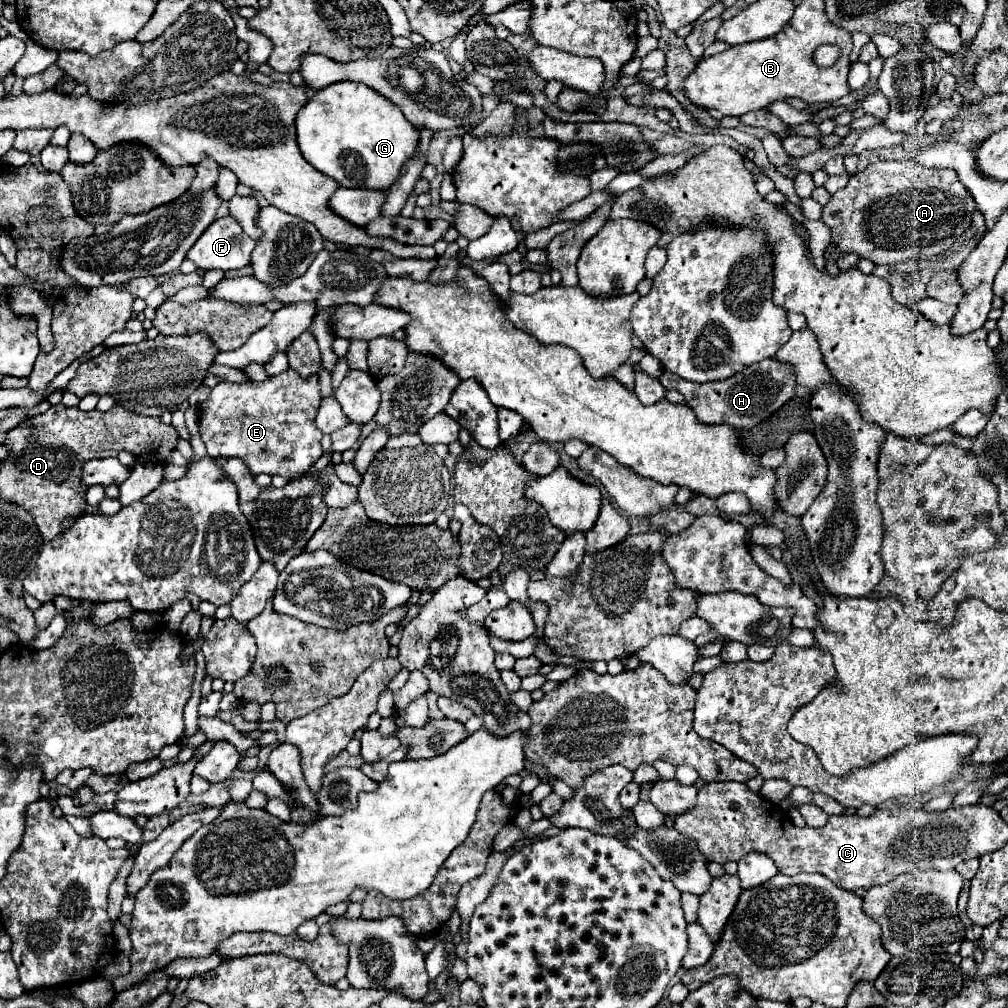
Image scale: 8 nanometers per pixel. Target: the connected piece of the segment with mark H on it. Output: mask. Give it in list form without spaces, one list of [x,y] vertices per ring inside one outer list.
[[[775,358],[751,364],[749,368],[743,368],[741,372],[733,374],[727,380],[717,382],[687,382],[679,376],[673,376],[673,372],[663,372],[659,378],[665,388],[679,390],[685,396],[685,402],[695,410],[697,418],[705,424],[731,424],[735,428],[753,428],[765,418],[769,418],[773,412],[777,412],[785,402],[789,402],[795,396],[797,390],[797,376],[793,372],[791,364],[781,364]]]

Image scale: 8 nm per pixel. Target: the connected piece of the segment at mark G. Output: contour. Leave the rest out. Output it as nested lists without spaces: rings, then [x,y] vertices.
[[[339,82],[317,90],[297,114],[295,124],[303,158],[345,188],[387,190],[419,142],[417,128],[403,112],[361,82]]]

